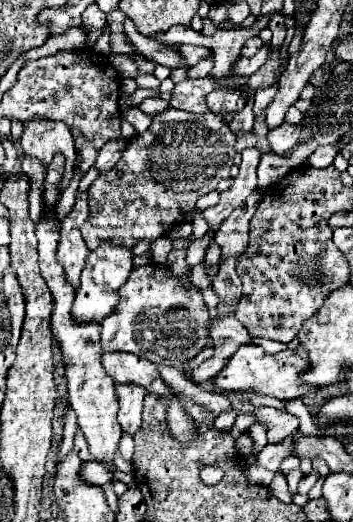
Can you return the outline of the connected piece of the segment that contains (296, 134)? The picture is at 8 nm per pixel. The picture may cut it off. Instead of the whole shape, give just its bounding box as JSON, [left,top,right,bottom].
[268,124,302,156]

